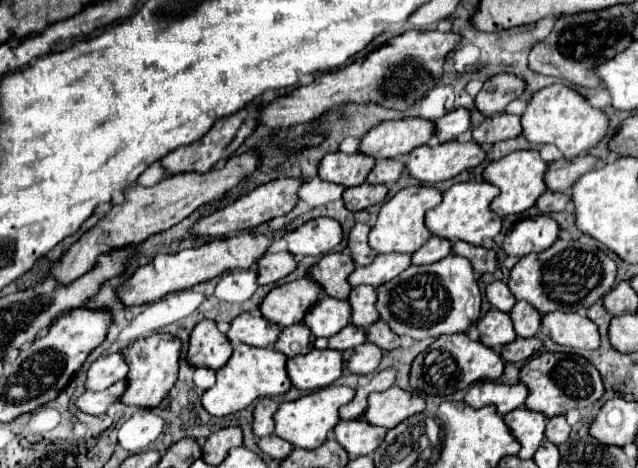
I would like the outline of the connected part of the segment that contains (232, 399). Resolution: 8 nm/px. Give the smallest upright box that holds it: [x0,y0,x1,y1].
[201,344,293,416]

